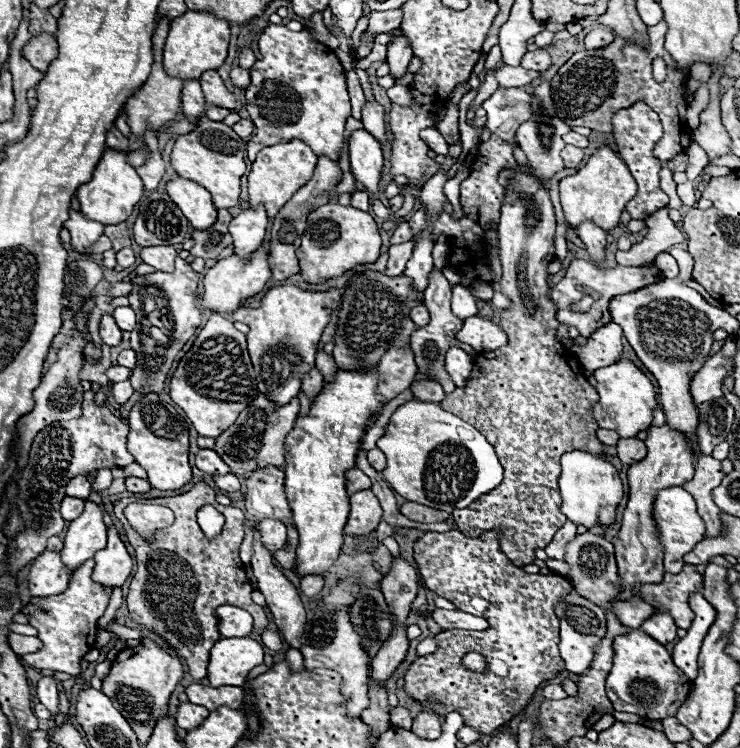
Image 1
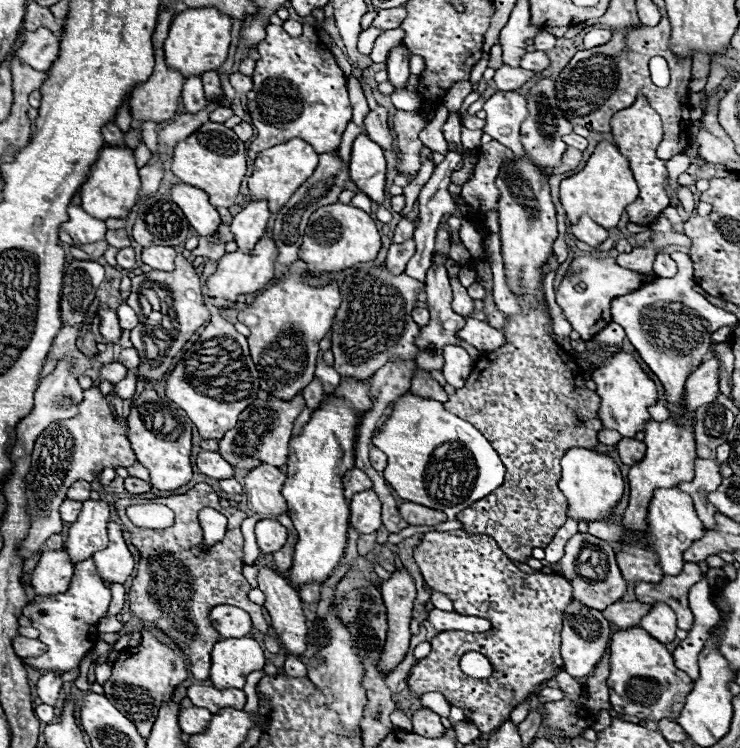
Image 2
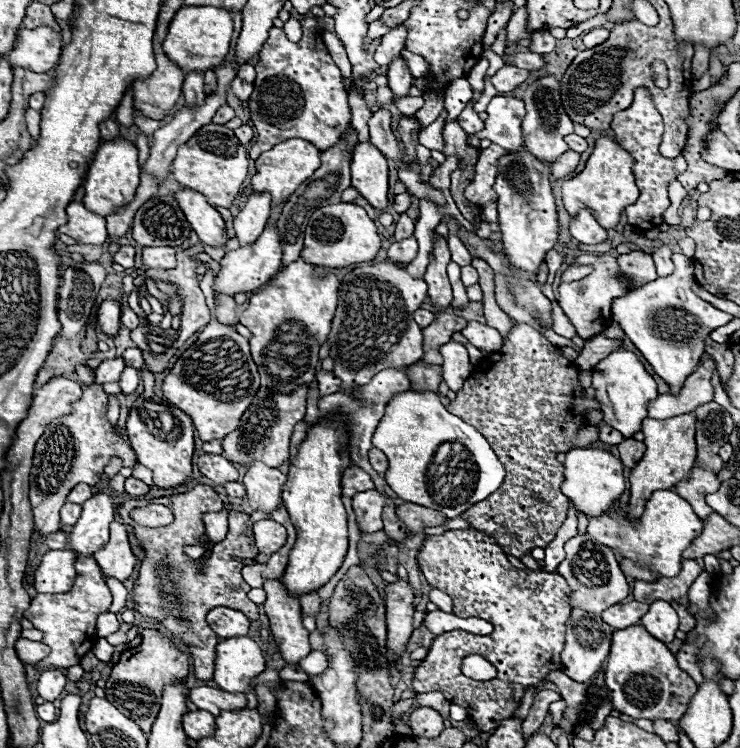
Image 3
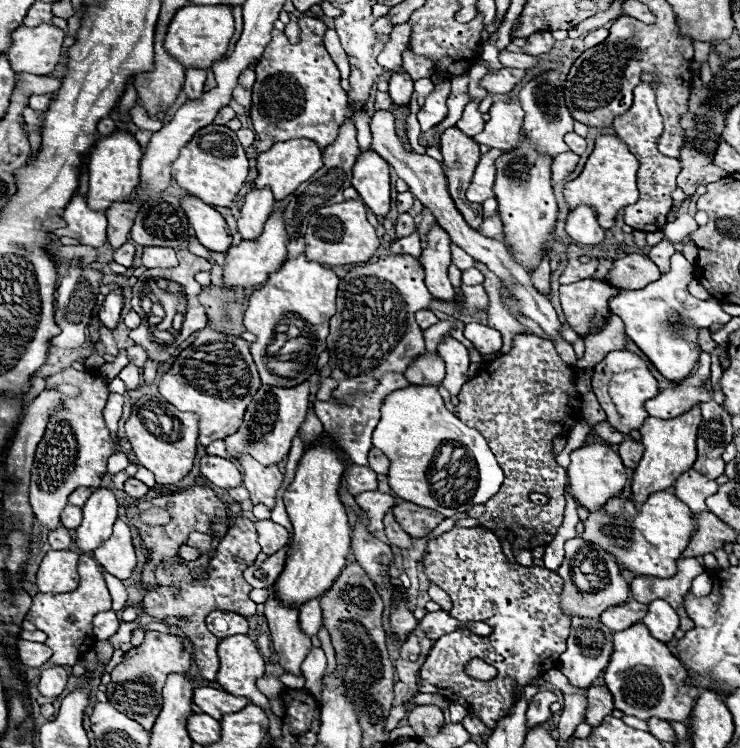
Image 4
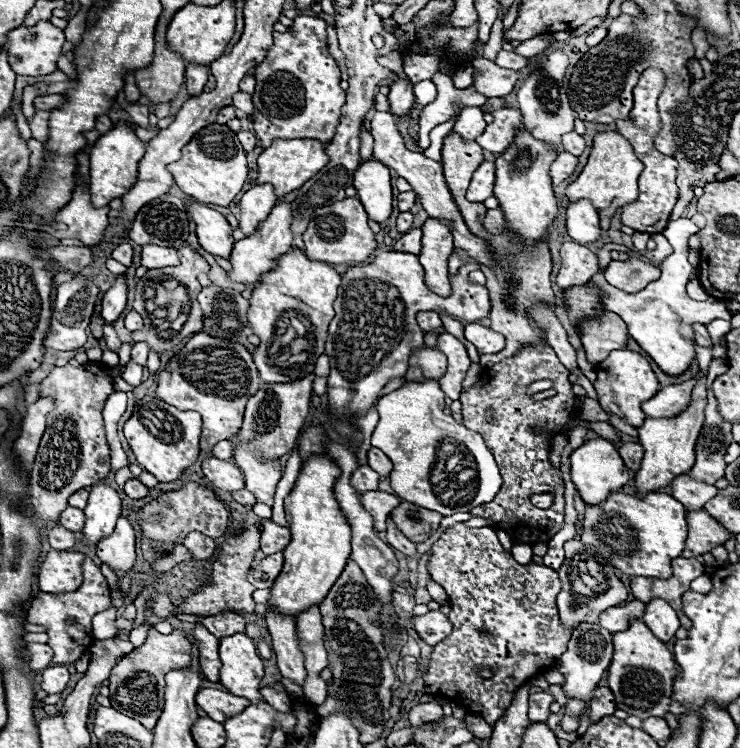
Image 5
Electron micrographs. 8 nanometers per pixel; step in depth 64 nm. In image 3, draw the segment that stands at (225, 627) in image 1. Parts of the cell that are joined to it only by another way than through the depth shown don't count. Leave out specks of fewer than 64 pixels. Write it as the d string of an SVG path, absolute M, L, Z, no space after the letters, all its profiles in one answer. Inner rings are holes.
M218 606L212 608L208 612L208 624L210 628L220 636L220 638L228 638L228 636L246 636L248 628L250 628L250 620L248 616L244 616L240 610L234 608L226 608L226 606Z

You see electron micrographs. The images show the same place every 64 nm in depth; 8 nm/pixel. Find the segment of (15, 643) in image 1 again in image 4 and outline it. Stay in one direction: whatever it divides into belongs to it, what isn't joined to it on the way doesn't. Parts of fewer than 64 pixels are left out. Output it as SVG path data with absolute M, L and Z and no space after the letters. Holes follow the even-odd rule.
M20 638L16 648L18 648L18 660L32 668L40 668L52 656L52 650L40 642L28 642Z

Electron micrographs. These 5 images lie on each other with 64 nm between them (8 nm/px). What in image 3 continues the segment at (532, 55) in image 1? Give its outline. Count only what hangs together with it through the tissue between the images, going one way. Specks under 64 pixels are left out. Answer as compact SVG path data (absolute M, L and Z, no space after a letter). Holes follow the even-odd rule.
M520 52L520 54L514 54L512 56L512 62L520 68L526 68L526 70L540 70L544 68L544 58L542 54L536 54L536 52Z

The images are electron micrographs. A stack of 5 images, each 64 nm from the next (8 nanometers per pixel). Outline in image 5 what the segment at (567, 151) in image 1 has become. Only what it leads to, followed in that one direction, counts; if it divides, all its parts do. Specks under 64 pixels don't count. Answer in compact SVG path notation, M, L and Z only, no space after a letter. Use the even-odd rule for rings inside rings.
M568 152L558 154L558 158L556 158L556 160L552 162L552 166L550 166L552 182L554 182L554 184L560 184L562 180L566 180L566 178L574 172L576 164L578 164L578 158L576 158L576 156L572 156L572 154L568 154Z

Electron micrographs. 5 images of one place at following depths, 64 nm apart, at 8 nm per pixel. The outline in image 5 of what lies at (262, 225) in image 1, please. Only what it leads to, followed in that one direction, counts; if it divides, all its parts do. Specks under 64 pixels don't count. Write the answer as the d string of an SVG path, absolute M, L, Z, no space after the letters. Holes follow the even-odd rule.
M256 184L248 192L244 192L240 200L240 208L242 208L240 230L246 236L252 236L252 232L256 232L256 226L268 218L276 202L278 198L274 196L272 184Z

